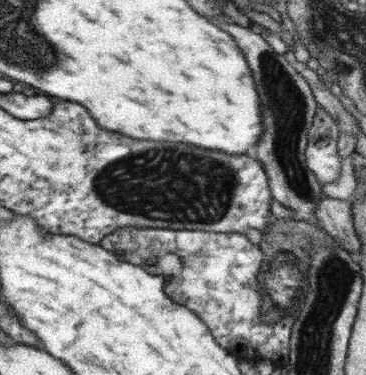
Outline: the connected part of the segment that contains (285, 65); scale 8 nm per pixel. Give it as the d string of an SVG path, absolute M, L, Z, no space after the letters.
M208 16L208 21L221 30L229 33L244 52L251 69L259 98L261 98L261 114L263 114L263 132L254 149L255 157L260 161L268 174L272 198L295 213L290 222L309 222L316 230L324 230L316 219L316 204L325 195L321 190L318 178L307 166L305 158L309 130L314 122L314 114L318 108L309 83L293 68L285 54L278 54L251 28L243 28L237 24L225 24L216 16Z

